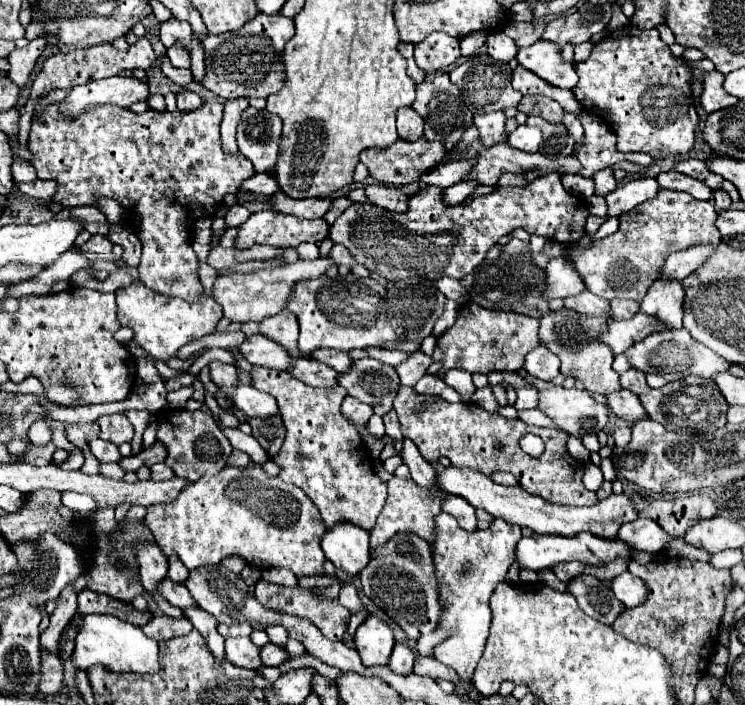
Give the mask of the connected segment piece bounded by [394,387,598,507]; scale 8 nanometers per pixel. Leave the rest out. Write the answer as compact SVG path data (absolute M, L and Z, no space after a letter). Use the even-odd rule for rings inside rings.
M400 387L394 409L400 417L404 437L414 441L414 445L420 449L420 453L428 462L433 463L439 457L447 457L452 461L452 465L474 467L476 471L484 471L484 475L492 475L496 471L508 471L518 477L520 487L530 495L538 495L560 505L592 506L598 501L596 493L582 487L584 469L582 463L578 463L574 457L568 455L566 451L568 435L564 431L530 427L520 419L506 419L502 415L492 415L474 403L448 403L444 399L442 401L438 399L422 413L414 413L414 407L422 401L426 401L426 397L416 395L412 387ZM526 433L534 433L544 441L546 451L540 455L540 459L532 459L520 449L518 443Z

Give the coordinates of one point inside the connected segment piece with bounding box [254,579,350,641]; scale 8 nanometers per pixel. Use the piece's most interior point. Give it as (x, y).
(330, 617)

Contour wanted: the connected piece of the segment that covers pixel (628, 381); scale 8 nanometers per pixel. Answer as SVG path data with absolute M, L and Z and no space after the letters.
M628 369L620 375L620 383L624 389L640 397L648 417L652 417L654 421L662 423L668 431L674 431L678 435L708 435L726 425L728 403L724 395L716 391L716 385L712 383L712 379L688 377L674 383L666 383L662 389L650 389L642 371Z

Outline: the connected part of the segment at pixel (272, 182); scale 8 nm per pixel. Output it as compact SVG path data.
M256 173L252 179L246 179L240 189L252 191L252 193L262 193L266 197L272 197L274 193L280 191L276 179L270 173Z

